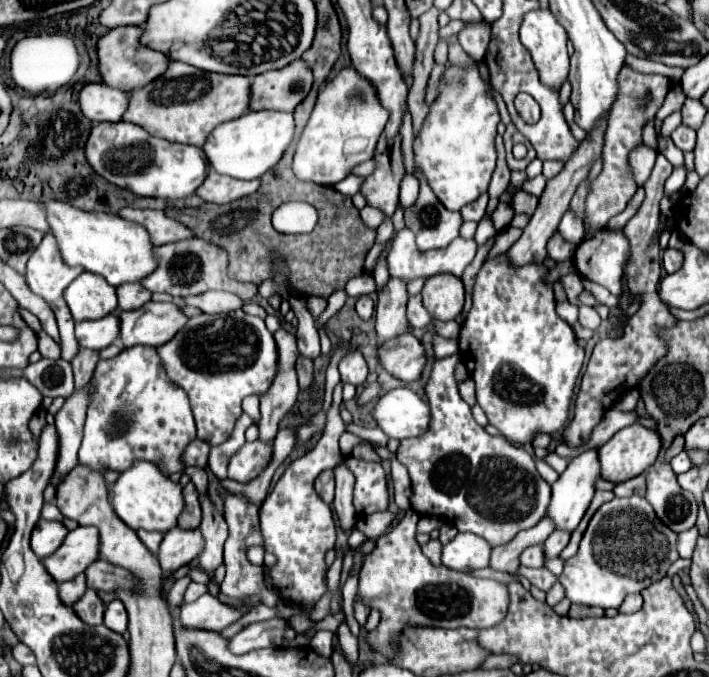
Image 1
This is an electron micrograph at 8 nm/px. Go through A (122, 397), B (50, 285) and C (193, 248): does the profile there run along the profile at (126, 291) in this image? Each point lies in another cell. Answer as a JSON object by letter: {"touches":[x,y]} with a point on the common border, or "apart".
{"A":"apart","B":"apart","C":{"touches":[145,287]}}

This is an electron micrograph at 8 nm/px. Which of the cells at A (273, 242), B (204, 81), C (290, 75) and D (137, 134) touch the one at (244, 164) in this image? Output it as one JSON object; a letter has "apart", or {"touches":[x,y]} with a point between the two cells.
{"A":{"touches":[279,160]},"B":{"touches":[223,123]},"C":{"touches":[272,109]},"D":{"touches":[207,158]}}

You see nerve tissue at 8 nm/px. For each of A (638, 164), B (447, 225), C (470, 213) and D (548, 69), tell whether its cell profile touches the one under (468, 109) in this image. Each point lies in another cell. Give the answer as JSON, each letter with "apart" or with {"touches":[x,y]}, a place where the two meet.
{"A":"apart","B":{"touches":[433,190]},"C":{"touches":[472,201]},"D":"apart"}

